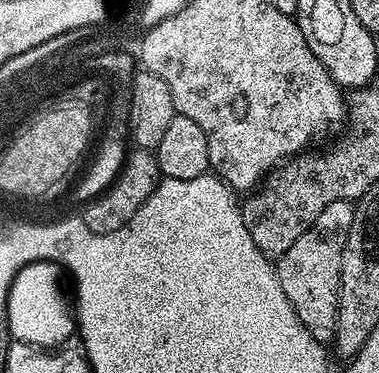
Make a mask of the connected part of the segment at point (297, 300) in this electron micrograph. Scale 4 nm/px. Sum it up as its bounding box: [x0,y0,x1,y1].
[275,199,354,345]

